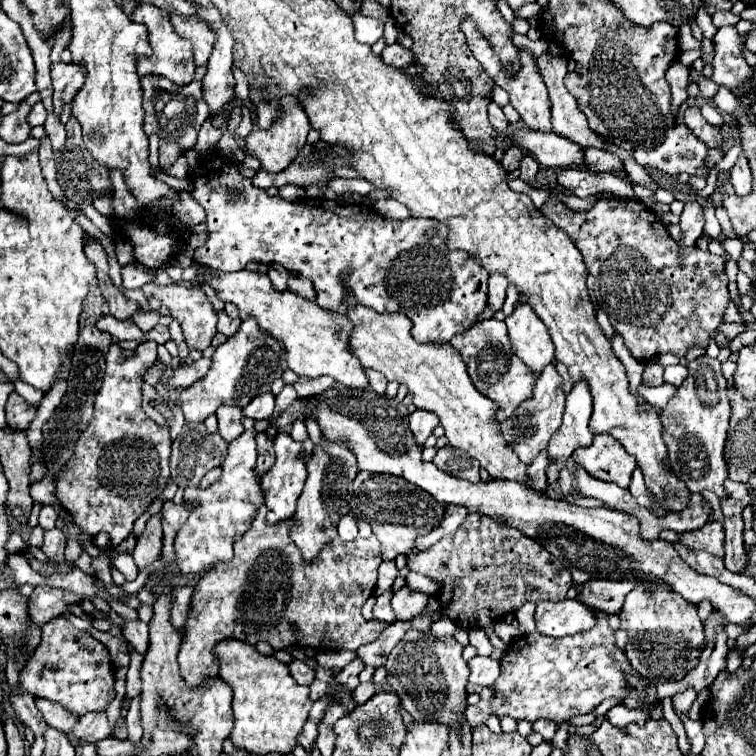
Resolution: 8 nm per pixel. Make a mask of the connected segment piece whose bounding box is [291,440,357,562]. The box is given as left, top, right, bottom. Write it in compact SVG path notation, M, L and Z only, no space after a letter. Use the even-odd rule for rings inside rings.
M321 442L315 446L313 456L307 460L307 482L303 488L303 494L297 502L297 520L301 522L297 530L291 530L293 542L301 548L303 560L311 562L327 542L331 542L337 536L337 524L339 520L349 514L349 502L353 498L353 478L357 476L357 462L345 446L333 446L331 442Z

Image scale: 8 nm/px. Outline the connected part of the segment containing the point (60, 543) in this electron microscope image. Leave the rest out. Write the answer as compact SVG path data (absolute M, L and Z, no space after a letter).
M53 528L49 532L45 532L45 540L41 546L43 554L49 558L49 562L53 564L61 564L65 560L63 550L65 550L65 536L59 528Z

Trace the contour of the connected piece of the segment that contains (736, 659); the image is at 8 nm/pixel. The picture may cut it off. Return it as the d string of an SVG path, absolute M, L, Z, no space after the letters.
M733 650L728 653L726 672L734 672L742 665L743 652L744 650Z

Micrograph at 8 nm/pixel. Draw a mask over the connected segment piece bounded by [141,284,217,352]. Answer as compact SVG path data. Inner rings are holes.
M147 284L141 290L145 296L155 296L171 310L171 316L181 322L185 342L191 350L203 352L207 346L211 346L211 338L217 334L217 312L199 286L185 288Z

